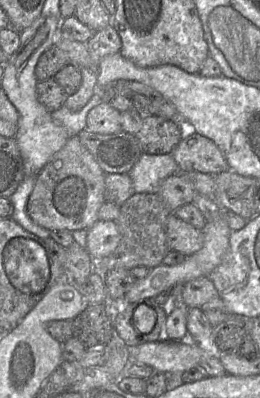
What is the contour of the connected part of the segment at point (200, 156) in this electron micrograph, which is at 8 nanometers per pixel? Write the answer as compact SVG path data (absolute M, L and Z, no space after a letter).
M186 129L171 155L182 173L196 171L215 176L229 170L226 158L218 146L191 129Z

